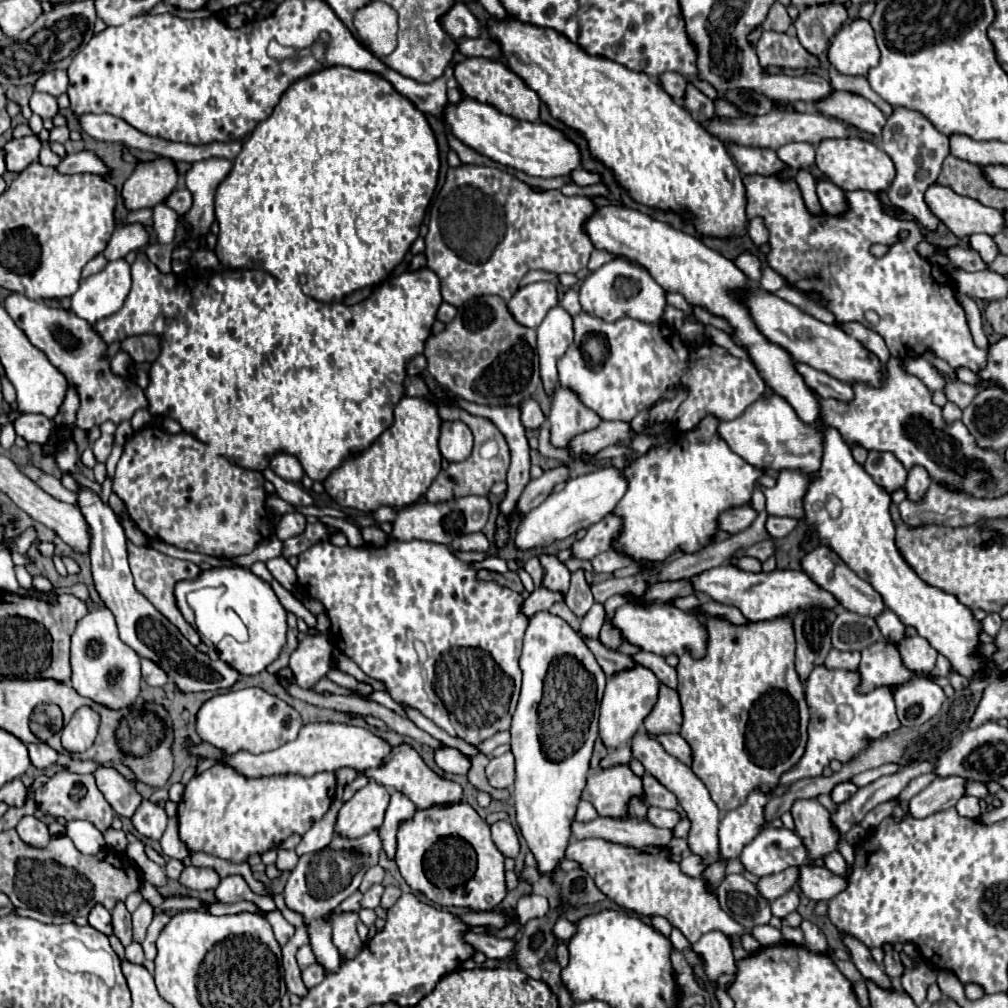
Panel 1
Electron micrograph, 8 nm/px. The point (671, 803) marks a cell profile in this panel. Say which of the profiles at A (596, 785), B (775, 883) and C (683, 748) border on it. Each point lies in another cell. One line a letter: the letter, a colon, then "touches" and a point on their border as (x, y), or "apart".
A: touches (642, 787)
B: apart
C: apart

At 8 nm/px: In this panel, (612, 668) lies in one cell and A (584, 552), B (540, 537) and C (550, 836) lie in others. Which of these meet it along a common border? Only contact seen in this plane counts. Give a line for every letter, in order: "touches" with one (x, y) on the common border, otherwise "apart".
A: apart
B: apart
C: touches (595, 658)

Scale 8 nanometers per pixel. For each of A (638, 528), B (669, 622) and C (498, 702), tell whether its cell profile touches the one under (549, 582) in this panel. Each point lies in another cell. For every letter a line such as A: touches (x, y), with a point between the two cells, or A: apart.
A: apart
B: apart
C: apart

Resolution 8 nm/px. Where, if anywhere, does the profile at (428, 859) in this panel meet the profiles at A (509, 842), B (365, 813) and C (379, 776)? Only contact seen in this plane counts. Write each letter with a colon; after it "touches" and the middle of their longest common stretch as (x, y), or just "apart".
A: touches (494, 842)
B: apart
C: touches (439, 805)

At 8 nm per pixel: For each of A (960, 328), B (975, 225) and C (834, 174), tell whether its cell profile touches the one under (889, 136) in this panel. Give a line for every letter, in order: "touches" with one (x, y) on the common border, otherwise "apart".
A: touches (914, 219)
B: touches (926, 203)
C: touches (892, 163)

